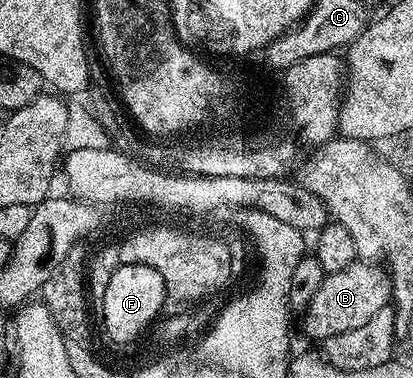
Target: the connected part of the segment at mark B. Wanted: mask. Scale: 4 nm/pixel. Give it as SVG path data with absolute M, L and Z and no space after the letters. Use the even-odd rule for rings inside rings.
M357 260L352 263L349 270L334 272L324 277L322 288L318 288L318 292L314 292L310 304L302 311L304 330L310 337L317 338L317 340L338 336L338 332L350 332L350 328L358 328L362 324L366 324L366 320L370 320L370 316L374 316L374 312L378 312L378 308L389 305L391 296L392 280L387 269L380 264L369 264L367 261Z

